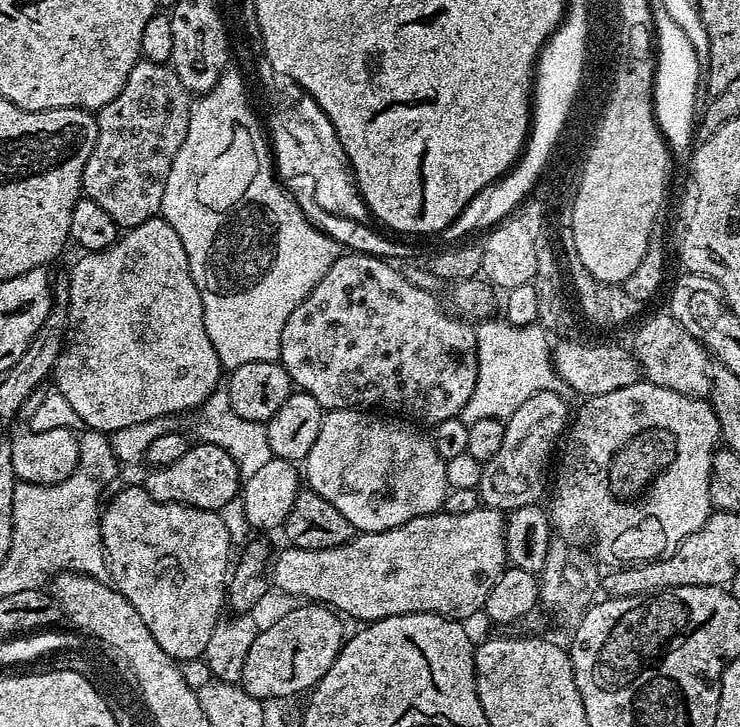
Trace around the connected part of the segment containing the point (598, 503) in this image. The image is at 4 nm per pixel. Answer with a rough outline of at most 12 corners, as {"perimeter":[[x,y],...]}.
{"perimeter":[[637,382],[575,409],[555,535],[658,560],[707,522],[711,403]]}

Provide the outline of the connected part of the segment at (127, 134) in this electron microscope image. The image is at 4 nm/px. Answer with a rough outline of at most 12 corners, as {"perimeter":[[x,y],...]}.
{"perimeter":[[137,60],[95,113],[83,195],[124,230],[159,217],[190,93]]}

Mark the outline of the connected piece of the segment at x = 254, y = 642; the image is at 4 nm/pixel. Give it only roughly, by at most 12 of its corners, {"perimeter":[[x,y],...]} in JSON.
{"perimeter":[[304,602],[248,644],[239,683],[263,702],[315,688],[344,647]]}

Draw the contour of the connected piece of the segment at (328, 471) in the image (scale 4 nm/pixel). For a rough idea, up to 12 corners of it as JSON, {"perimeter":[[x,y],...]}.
{"perimeter":[[367,411],[325,415],[307,487],[361,533],[441,511],[446,462]]}

